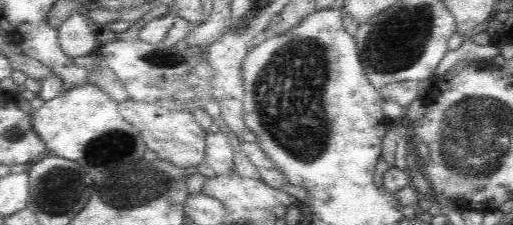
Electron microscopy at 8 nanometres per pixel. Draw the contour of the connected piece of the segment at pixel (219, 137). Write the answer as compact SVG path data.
M208 128L203 161L197 165L198 172L205 177L215 177L234 171L233 162L236 145L231 135Z

